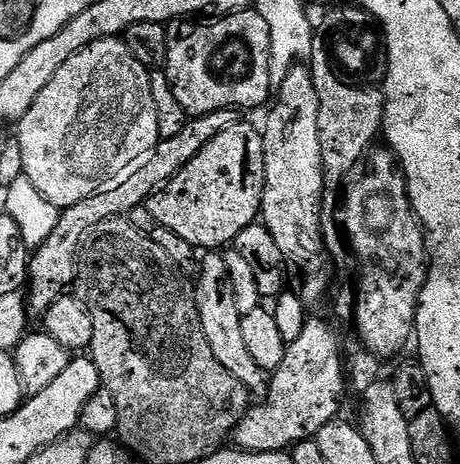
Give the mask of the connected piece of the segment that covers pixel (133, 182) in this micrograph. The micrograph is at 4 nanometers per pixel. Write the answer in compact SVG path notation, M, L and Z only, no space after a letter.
M239 109L215 110L209 114L189 117L182 132L170 139L161 138L149 157L143 159L127 176L119 179L116 185L120 186L113 185L101 190L99 194L86 196L86 200L78 200L78 204L63 207L58 226L54 228L54 232L50 232L46 244L35 247L28 259L26 282L29 287L32 285L32 295L29 293L26 298L29 311L33 315L43 316L50 304L54 304L54 300L58 300L75 283L80 243L92 227L102 224L102 220L126 216L134 208L145 205L164 183L182 168L186 168L186 164L190 164L190 160L194 160L194 156L198 156L198 152L202 152L202 148L206 148L206 144L210 144L214 136L218 136L218 132L226 132L226 128L241 121L241 118Z

